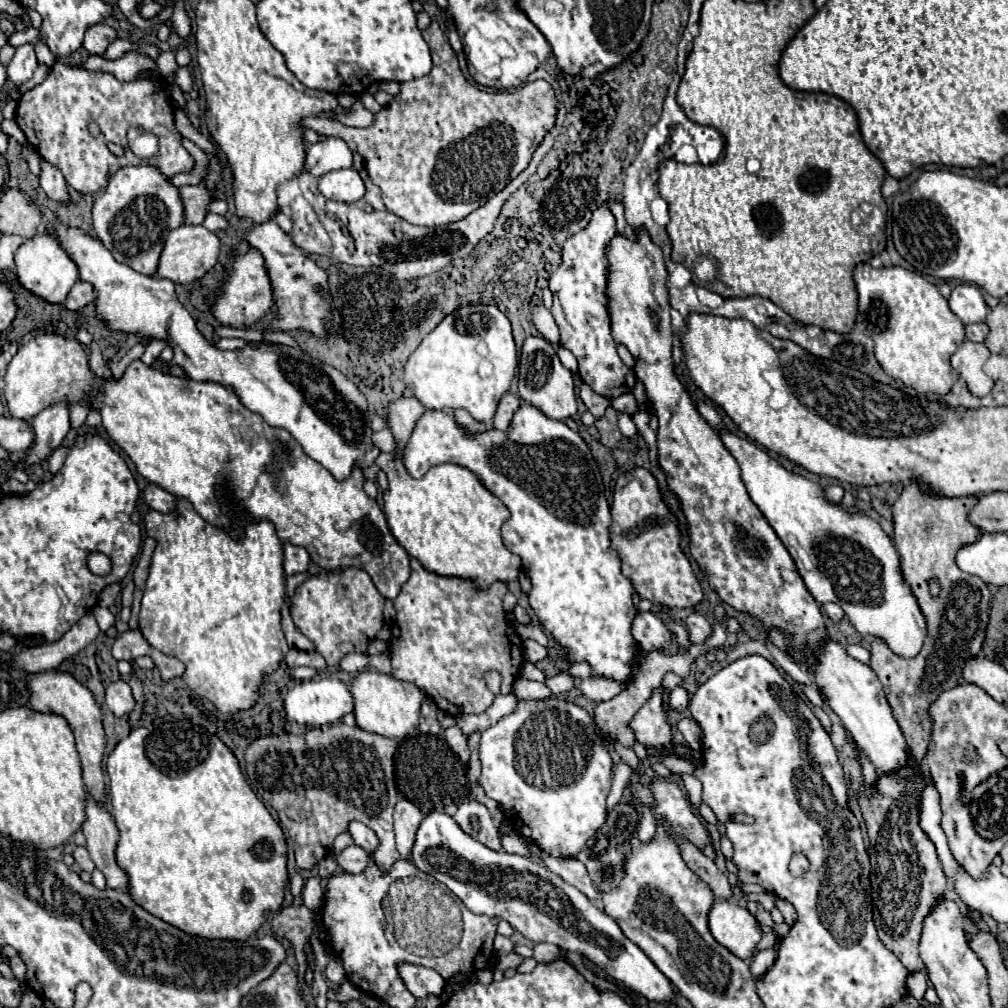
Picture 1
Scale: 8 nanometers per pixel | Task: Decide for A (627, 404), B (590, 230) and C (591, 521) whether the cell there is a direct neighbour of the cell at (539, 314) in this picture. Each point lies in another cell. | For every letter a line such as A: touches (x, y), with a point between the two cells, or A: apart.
A: apart
B: touches (557, 326)
C: apart

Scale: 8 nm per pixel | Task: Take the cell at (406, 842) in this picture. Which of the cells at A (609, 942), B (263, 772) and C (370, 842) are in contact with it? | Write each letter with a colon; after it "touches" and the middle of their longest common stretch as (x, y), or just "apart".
A: touches (415, 837)
B: touches (394, 829)
C: apart

